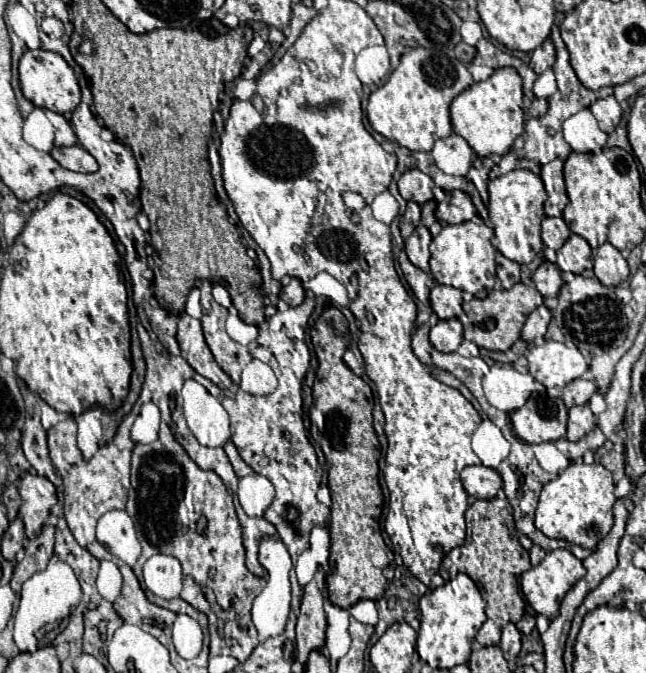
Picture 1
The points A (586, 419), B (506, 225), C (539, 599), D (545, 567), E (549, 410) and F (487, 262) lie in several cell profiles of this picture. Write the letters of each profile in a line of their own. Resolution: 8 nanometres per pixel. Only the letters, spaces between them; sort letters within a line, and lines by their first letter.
A
B
C D
E
F

